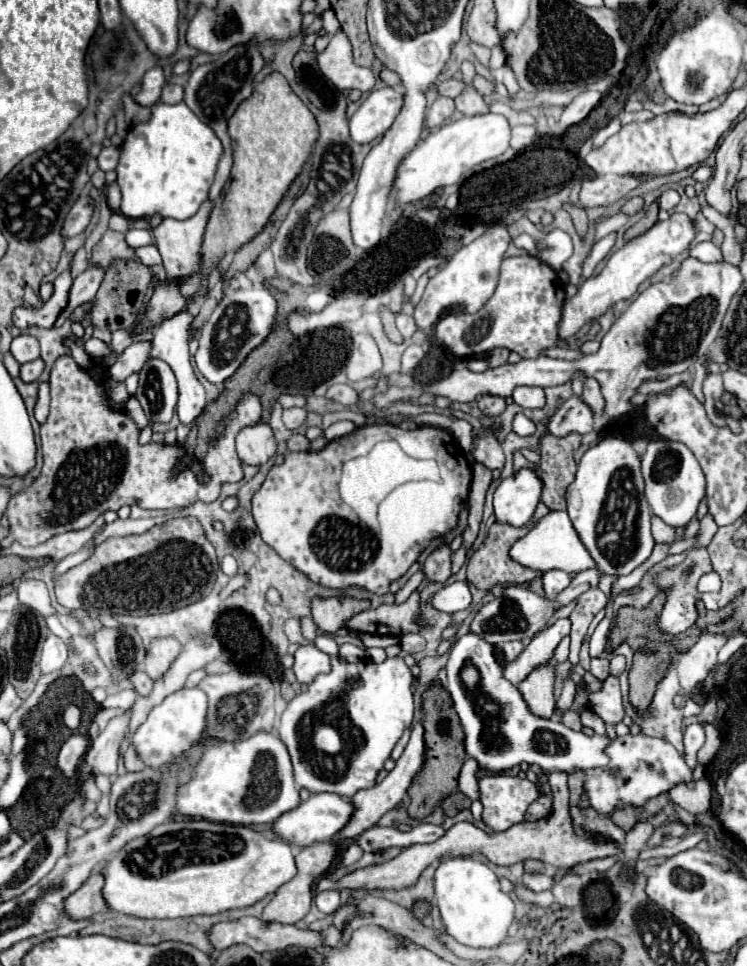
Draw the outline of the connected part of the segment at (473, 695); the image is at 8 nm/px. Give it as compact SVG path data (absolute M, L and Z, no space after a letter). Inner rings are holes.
M473 633L459 637L449 651L447 691L451 693L455 711L463 725L467 757L475 759L481 771L501 773L515 765L529 763L529 765L541 767L543 771L549 771L549 773L555 773L555 771L563 771L563 773L583 771L583 773L587 773L587 769L605 767L609 763L609 757L605 751L607 745L611 745L611 741L613 741L609 735L599 735L599 733L585 735L583 731L573 731L573 729L565 727L561 721L535 717L535 713L531 713L531 709L527 709L527 703L523 701L523 695L519 693L519 689L503 677L501 665L497 663L497 659L493 655L493 647ZM469 665L473 665L479 671L477 685L467 685L461 679L461 671ZM479 695L489 695L495 703L499 703L501 715L483 719L479 705L477 705ZM485 733L501 735L499 749L491 749L487 745Z

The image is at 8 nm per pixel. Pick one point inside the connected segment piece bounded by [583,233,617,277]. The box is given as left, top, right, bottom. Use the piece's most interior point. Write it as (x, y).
(603, 246)

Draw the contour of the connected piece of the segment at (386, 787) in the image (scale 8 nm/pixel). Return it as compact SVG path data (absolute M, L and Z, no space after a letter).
M421 723L413 725L411 727L411 739L403 751L403 755L397 759L395 763L395 769L381 781L377 783L375 787L371 789L363 789L359 793L355 793L351 797L351 803L355 805L355 813L351 815L351 821L347 821L347 825L341 829L341 839L355 839L359 837L359 833L371 829L373 825L377 825L377 821L391 809L395 809L407 795L407 789L413 781L413 777L419 773L419 769L423 767L423 753L425 753L425 745L423 745L423 727Z

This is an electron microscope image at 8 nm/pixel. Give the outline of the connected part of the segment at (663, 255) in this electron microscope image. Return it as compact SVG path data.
M673 213L667 221L657 221L649 231L645 231L643 235L625 243L619 251L611 253L603 271L599 275L587 279L579 287L577 295L565 301L561 323L559 323L559 337L569 339L569 335L579 333L579 329L585 323L591 323L593 319L601 317L617 301L629 299L643 281L647 281L651 275L655 275L663 265L669 265L679 253L687 251L691 241L695 239L697 231L699 229L697 229L695 221L689 219L689 215Z

